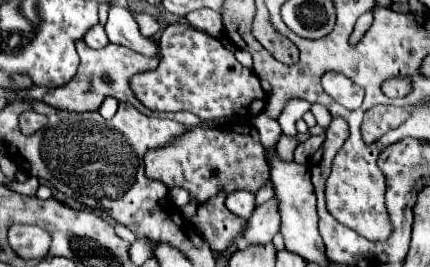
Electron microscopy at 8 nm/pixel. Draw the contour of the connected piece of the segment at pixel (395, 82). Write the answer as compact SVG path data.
M393 77L381 85L381 91L387 97L405 97L409 93L409 89L411 89L409 77Z

